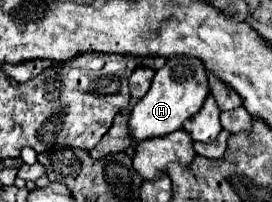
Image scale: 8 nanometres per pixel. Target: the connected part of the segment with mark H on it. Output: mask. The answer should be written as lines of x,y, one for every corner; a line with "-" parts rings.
188,55
170,57
164,67
156,69
152,87
132,109
130,133
134,137
134,145
138,141
144,141
144,139
150,139
156,135
168,135
176,129
182,129
184,121
200,111
208,93
210,93
208,71
200,59
188,57

